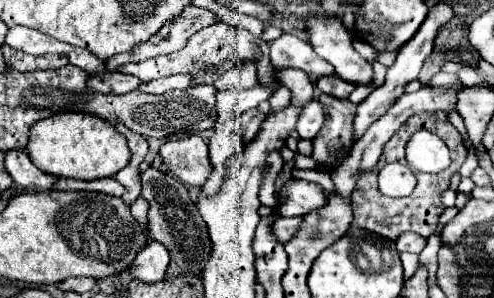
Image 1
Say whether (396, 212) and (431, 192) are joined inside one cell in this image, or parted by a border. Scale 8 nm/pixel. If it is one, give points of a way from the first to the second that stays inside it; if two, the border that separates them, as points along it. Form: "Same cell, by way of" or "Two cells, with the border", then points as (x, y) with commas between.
Same cell, by way of (401, 203), (419, 200)

